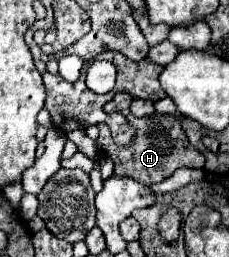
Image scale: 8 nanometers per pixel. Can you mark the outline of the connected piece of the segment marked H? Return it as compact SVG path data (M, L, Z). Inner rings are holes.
M116 94L110 102L104 104L104 112L122 112L128 122L136 128L138 136L130 146L116 146L112 136L110 136L110 128L108 124L98 124L100 128L100 138L96 140L100 152L104 156L110 156L114 160L114 174L118 176L130 176L140 184L154 184L154 182L162 182L166 178L170 178L178 168L204 168L204 154L198 152L194 146L190 146L190 142L186 140L186 134L182 132L182 126L178 124L178 118L174 116L162 116L162 114L154 114L150 118L136 118L130 112L130 102L134 98L130 94Z

